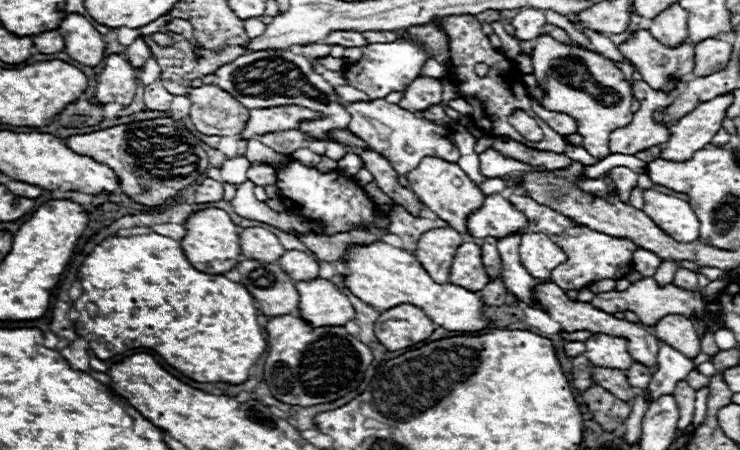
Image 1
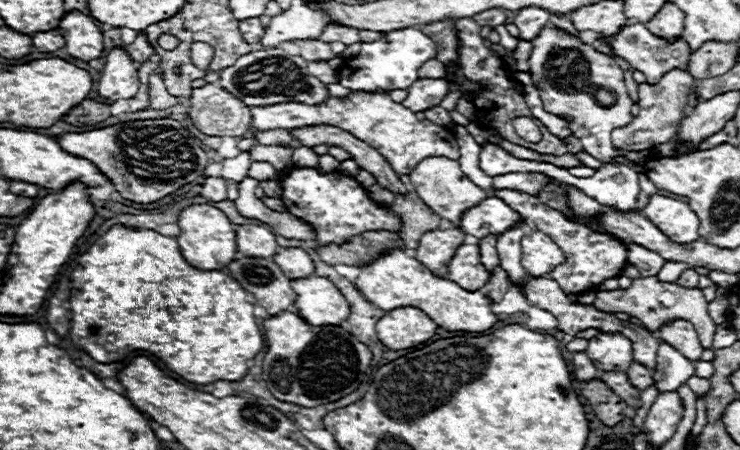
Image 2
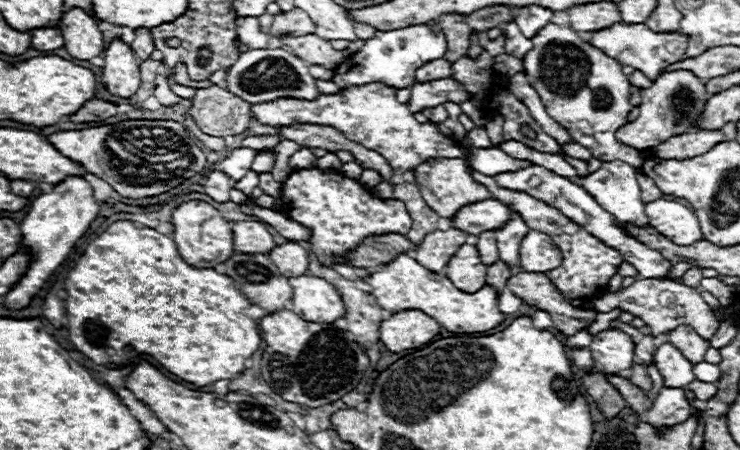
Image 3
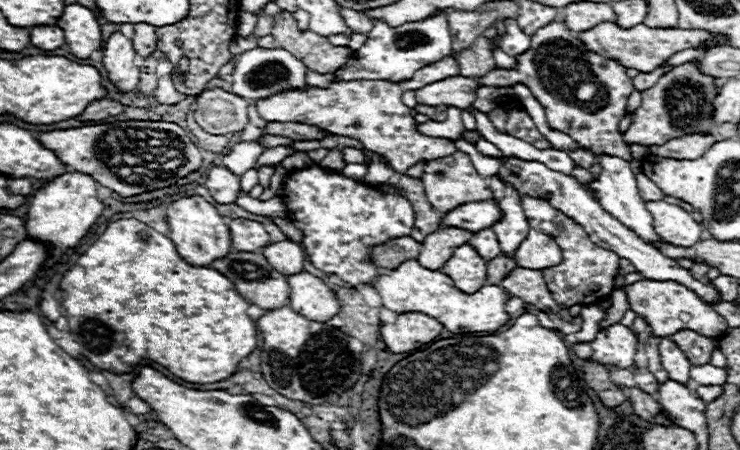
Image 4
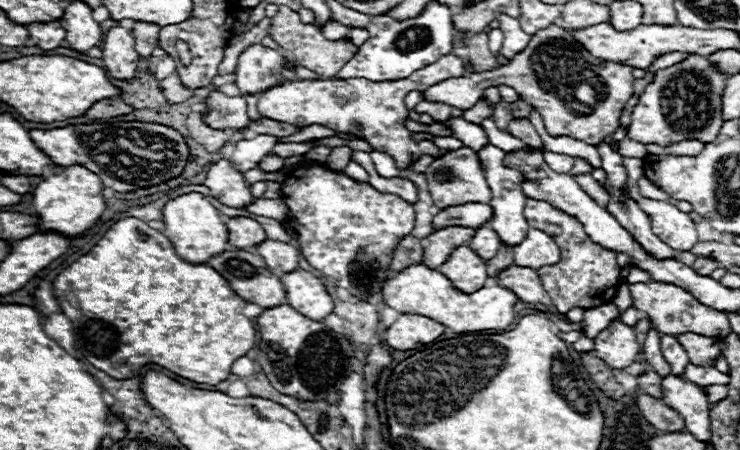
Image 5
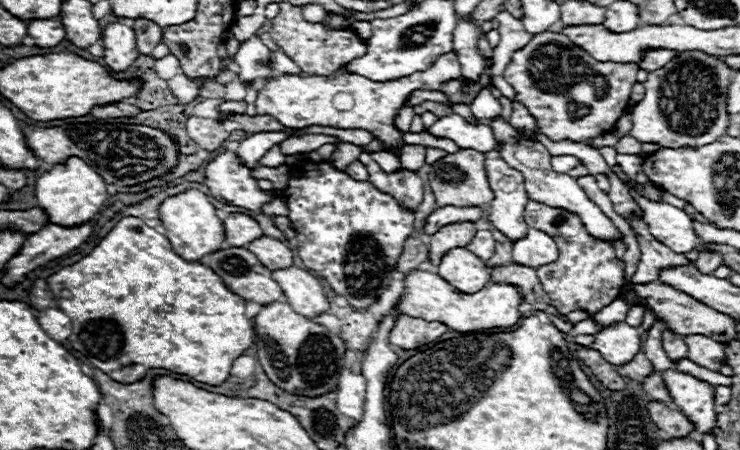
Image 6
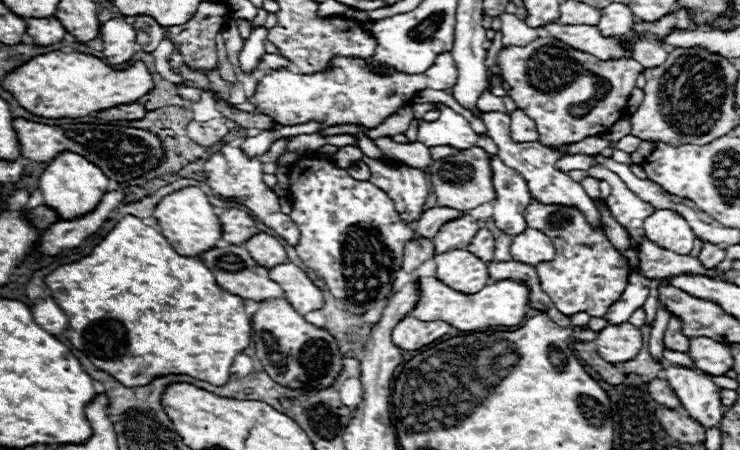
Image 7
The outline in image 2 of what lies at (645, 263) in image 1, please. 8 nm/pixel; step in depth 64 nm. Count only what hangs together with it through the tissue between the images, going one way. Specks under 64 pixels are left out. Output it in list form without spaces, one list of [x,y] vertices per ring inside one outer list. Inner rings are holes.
[[[628,242],[626,250],[628,250],[628,258],[626,258],[628,264],[636,266],[642,276],[656,276],[662,270],[662,266],[666,264],[666,260],[660,254],[650,252],[648,248],[642,248],[638,244]]]

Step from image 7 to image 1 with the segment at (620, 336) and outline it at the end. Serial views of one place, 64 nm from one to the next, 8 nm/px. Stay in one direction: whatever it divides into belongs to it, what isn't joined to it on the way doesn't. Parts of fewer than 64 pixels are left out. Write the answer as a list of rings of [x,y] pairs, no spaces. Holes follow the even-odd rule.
[[[594,334],[586,340],[584,356],[598,368],[630,368],[634,362],[628,352],[628,340],[608,334]]]

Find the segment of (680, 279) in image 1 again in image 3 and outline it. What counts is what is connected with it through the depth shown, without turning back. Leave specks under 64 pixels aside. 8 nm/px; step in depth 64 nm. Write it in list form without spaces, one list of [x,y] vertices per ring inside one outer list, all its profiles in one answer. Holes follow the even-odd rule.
[[[692,266],[692,268],[682,276],[682,284],[690,284],[692,288],[698,288],[700,280],[702,280],[702,268],[698,268],[698,266]]]

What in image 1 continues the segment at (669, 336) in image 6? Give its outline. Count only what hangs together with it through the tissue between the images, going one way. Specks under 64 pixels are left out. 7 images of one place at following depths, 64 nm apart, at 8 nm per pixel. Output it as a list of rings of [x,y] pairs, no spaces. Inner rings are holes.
[[[662,344],[658,350],[658,370],[654,372],[650,386],[648,386],[652,400],[658,396],[664,396],[666,392],[674,392],[676,384],[684,380],[694,368],[696,368],[694,360],[686,358],[672,346]]]

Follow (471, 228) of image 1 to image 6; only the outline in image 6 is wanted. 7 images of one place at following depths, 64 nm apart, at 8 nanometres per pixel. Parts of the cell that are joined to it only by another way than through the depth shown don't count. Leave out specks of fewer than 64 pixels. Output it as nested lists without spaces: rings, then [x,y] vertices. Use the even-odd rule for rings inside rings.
[[[444,206],[436,208],[424,222],[424,234],[432,236],[438,228],[446,224],[454,224],[454,220],[480,220],[480,208],[456,208],[456,206]]]

